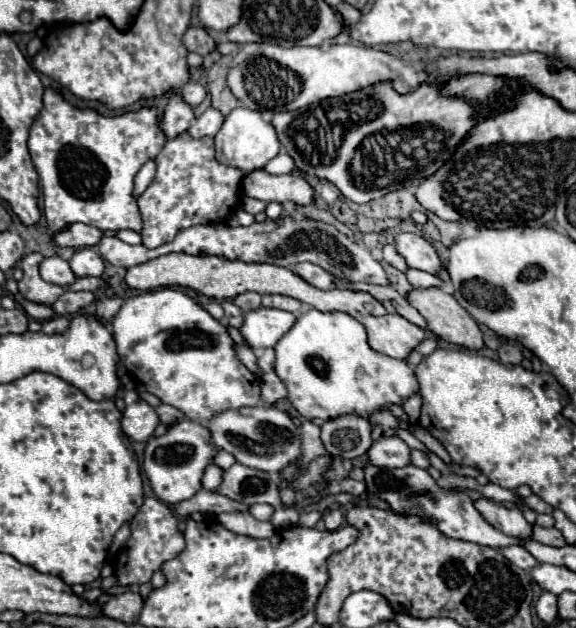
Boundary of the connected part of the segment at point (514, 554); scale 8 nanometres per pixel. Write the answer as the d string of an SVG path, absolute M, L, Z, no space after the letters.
M506 546L506 548L500 548L500 554L506 556L510 562L514 562L516 566L520 566L522 570L530 570L530 566L538 562L524 546Z

